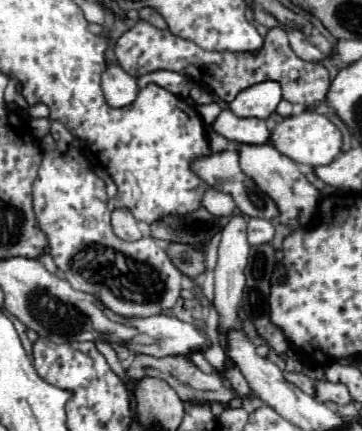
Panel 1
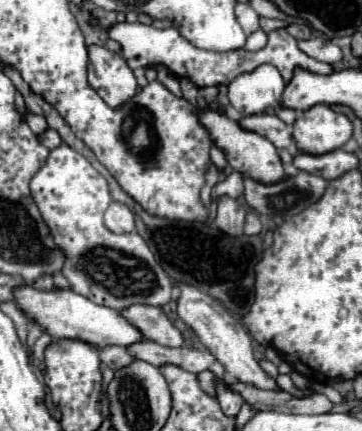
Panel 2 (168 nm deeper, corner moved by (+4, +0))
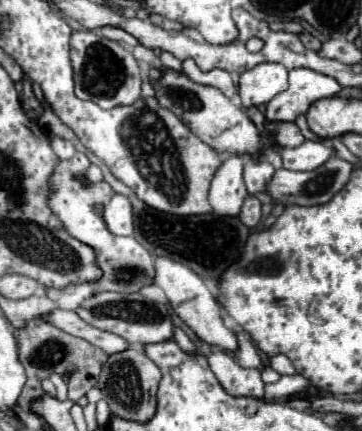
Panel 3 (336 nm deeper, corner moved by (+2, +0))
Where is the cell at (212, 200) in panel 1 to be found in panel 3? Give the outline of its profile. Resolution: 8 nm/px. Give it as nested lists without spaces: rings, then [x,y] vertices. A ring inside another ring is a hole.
[[[249,159],[245,163],[245,169],[243,169],[243,181],[247,185],[247,193],[249,195],[255,195],[259,191],[263,191],[273,175],[273,167],[267,163],[267,161],[257,161],[257,159]]]

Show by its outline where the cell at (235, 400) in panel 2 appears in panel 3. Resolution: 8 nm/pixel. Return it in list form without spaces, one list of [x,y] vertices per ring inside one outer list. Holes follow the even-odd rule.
[[[225,351],[211,353],[209,367],[215,373],[217,381],[223,385],[223,389],[233,397],[255,397],[255,399],[263,397],[261,371],[237,365],[237,361],[229,353]]]

